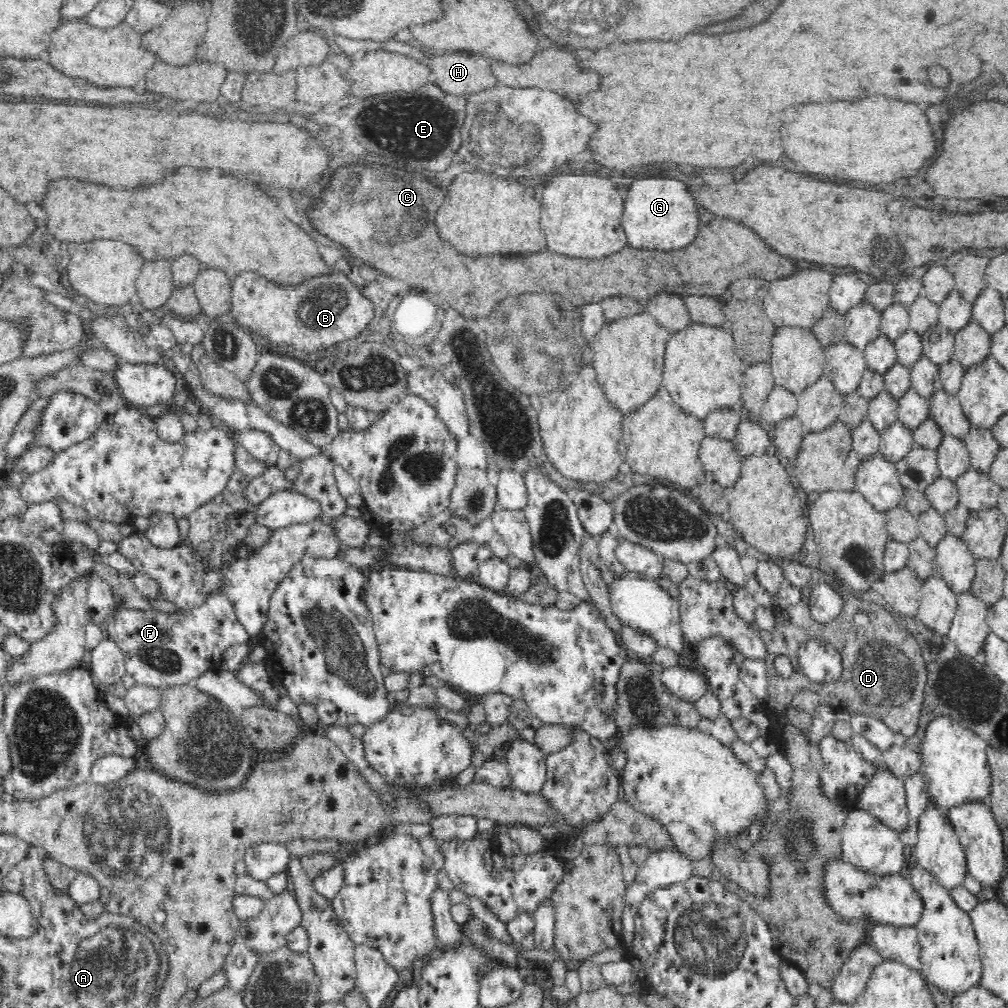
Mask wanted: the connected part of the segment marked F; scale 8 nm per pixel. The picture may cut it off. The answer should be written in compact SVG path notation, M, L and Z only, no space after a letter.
M216 592L209 596L202 606L182 612L170 612L157 610L135 610L118 608L103 624L103 630L107 638L112 639L123 652L125 673L132 675L135 682L145 684L155 689L162 689L170 685L193 683L204 672L211 671L216 664L214 660L220 660L226 648L237 644L249 643L252 636L238 621L232 603L224 595L224 592Z

